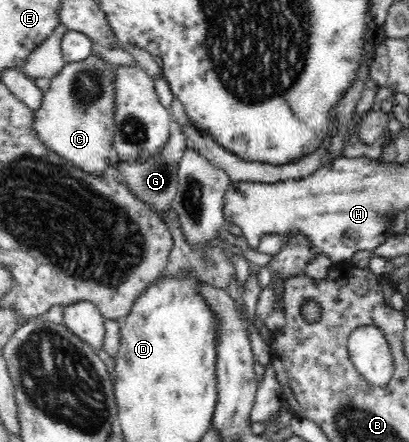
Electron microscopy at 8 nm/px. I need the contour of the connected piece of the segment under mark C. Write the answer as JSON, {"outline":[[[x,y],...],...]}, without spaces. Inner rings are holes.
{"outline":[[[96,54],[80,62],[65,63],[64,68],[51,78],[42,106],[35,111],[35,127],[40,141],[85,173],[105,172],[108,158],[114,155],[116,69],[116,65]]]}

